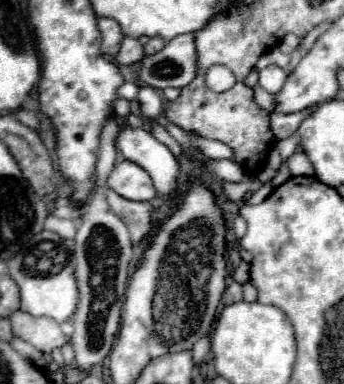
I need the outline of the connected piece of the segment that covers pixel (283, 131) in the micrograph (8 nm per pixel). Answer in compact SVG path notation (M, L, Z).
M310 109L306 111L300 111L300 113L282 113L282 111L274 111L270 115L270 127L272 127L272 133L276 139L284 139L284 137L290 137L298 125L302 123L304 117L310 115Z

